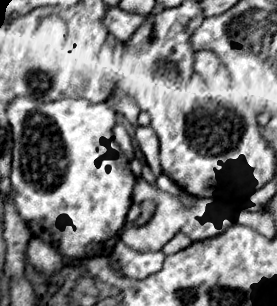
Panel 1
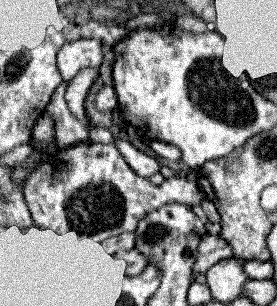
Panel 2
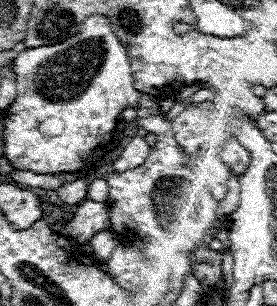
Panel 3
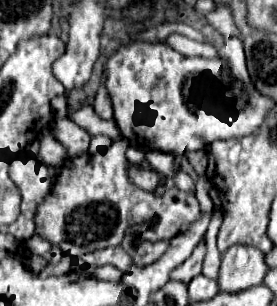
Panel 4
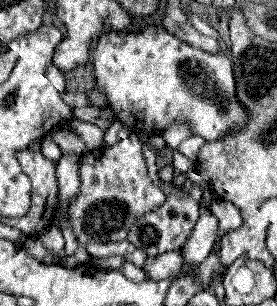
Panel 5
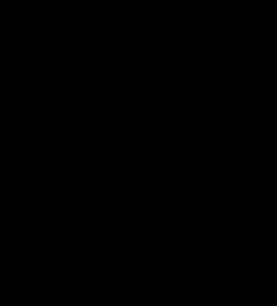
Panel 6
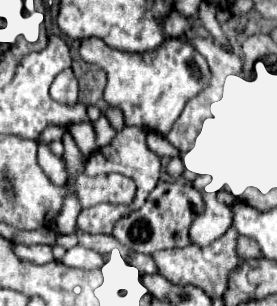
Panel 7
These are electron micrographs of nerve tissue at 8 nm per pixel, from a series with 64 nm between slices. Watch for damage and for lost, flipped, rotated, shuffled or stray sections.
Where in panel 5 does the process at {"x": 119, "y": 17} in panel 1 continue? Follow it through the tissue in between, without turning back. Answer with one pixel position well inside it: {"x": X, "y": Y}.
{"x": 180, "y": 292}

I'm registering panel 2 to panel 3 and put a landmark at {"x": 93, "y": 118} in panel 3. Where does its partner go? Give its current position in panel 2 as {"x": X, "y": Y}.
{"x": 173, "y": 120}

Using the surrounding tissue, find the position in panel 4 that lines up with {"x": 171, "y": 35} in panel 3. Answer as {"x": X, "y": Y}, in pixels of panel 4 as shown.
{"x": 267, "y": 179}

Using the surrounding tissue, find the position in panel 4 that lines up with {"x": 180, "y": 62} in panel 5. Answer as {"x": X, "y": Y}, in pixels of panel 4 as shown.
{"x": 183, "y": 78}

